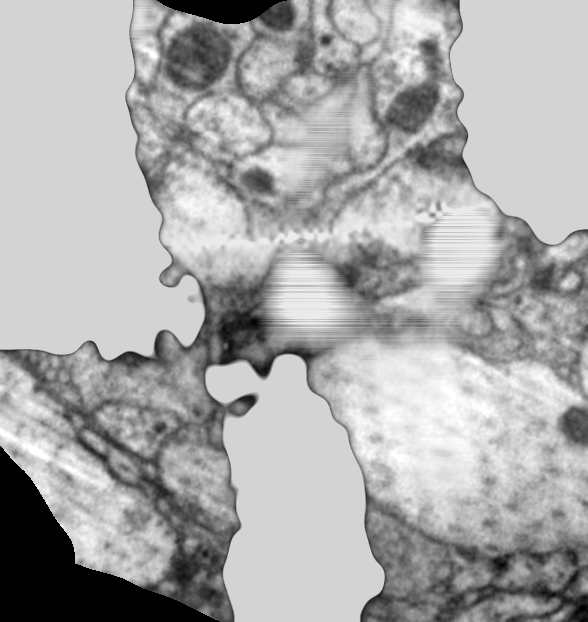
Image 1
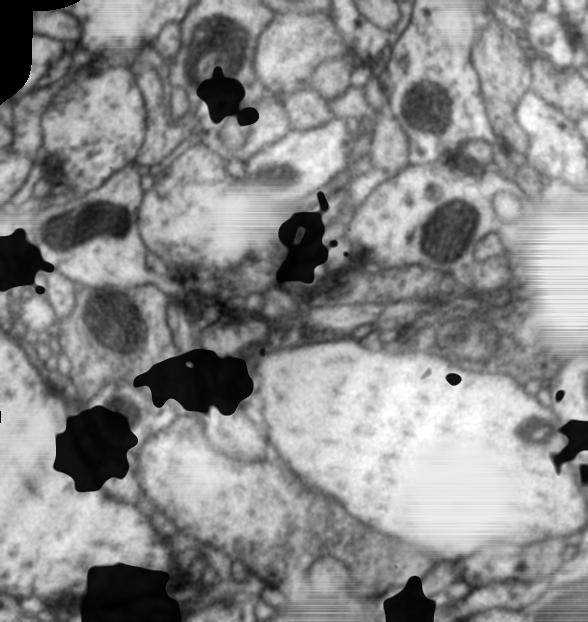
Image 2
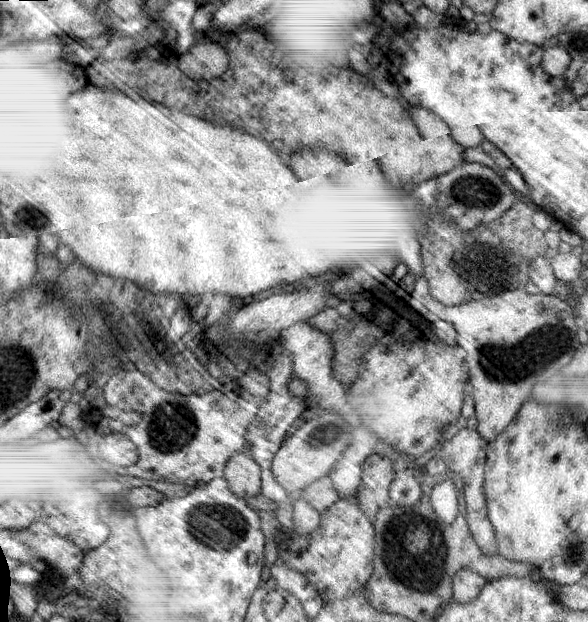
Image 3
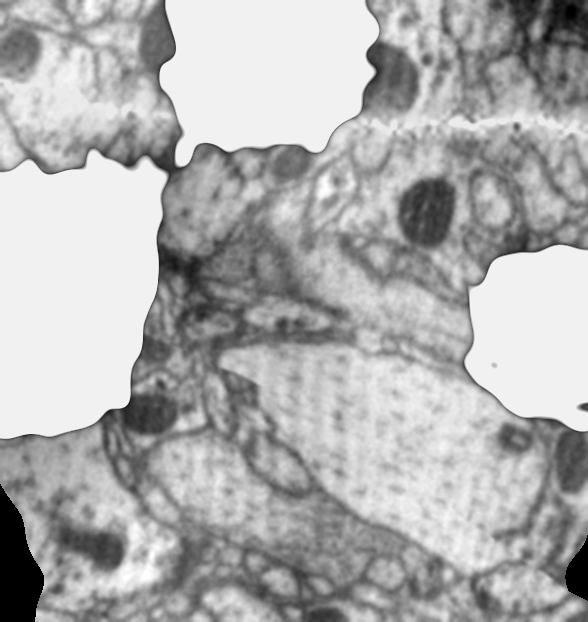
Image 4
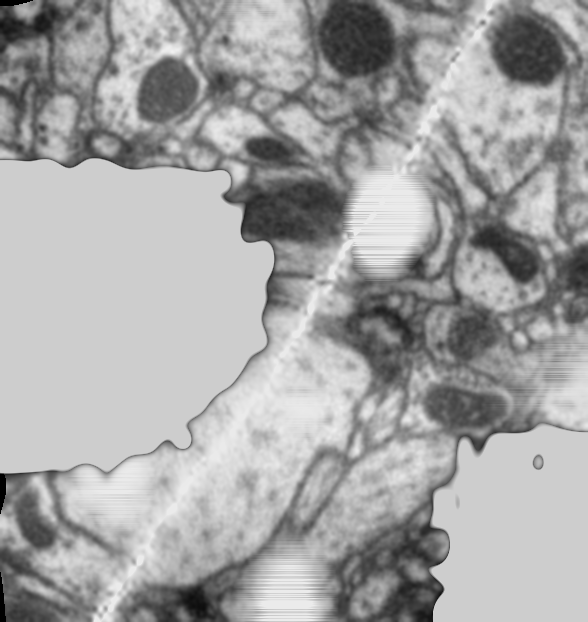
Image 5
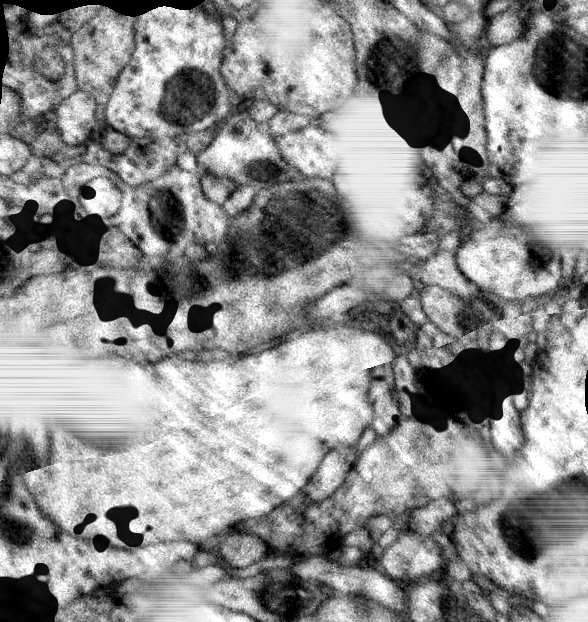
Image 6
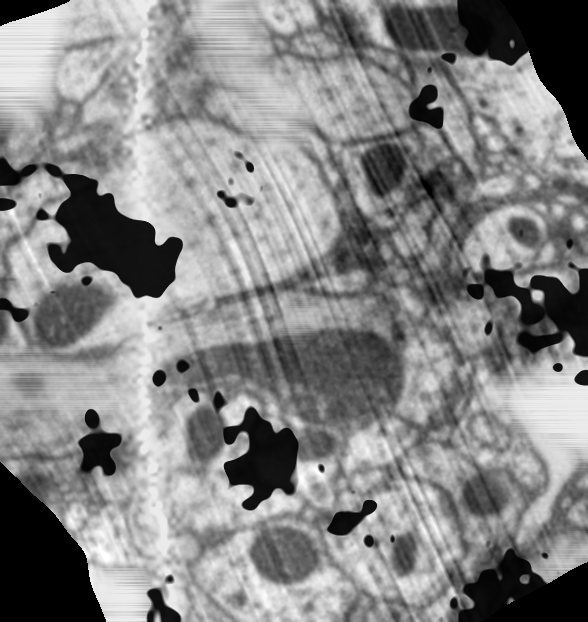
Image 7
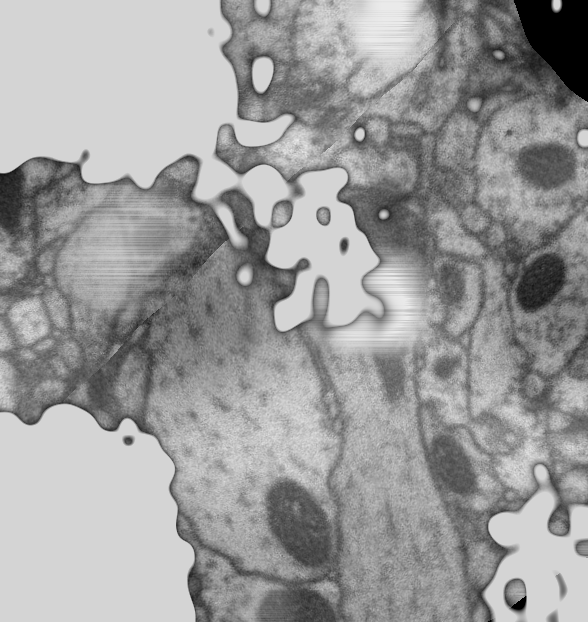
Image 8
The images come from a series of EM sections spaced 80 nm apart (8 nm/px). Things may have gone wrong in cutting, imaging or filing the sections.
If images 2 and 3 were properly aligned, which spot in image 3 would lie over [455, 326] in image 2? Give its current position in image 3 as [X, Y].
[144, 334]

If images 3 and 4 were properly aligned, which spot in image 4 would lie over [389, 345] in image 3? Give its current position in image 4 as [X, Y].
[201, 263]

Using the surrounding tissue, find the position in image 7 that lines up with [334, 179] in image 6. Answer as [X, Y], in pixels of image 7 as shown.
[391, 404]

